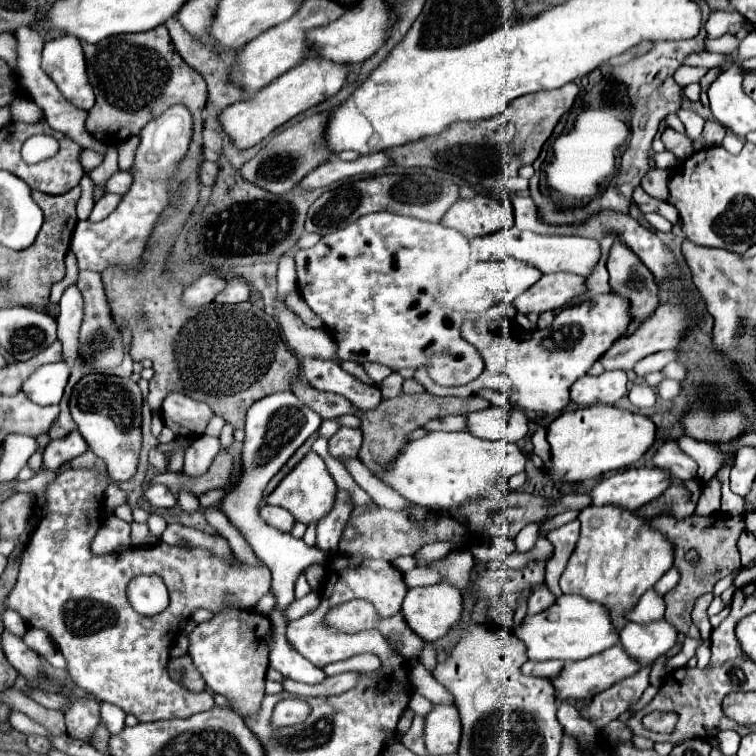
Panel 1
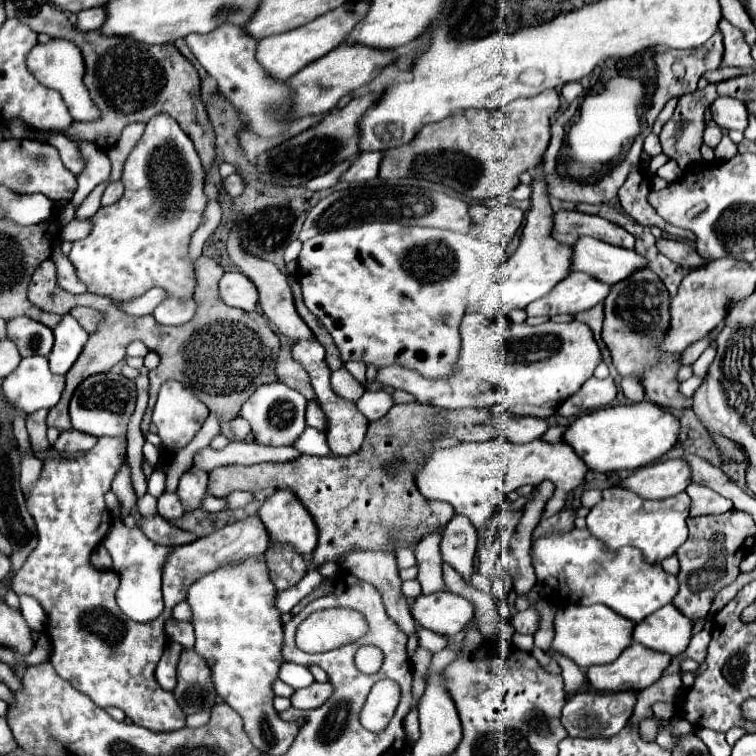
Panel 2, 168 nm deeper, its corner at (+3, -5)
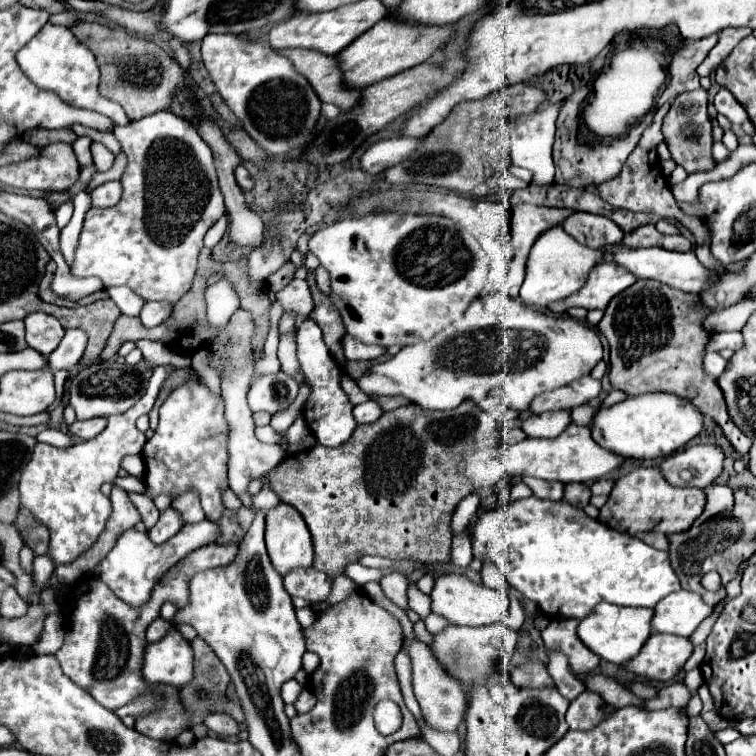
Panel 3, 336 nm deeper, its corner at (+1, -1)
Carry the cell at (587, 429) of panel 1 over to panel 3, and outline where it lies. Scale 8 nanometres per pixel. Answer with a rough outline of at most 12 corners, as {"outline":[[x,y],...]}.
{"outline":[[666,392],[602,406],[594,442],[628,460],[666,458],[702,414]]}

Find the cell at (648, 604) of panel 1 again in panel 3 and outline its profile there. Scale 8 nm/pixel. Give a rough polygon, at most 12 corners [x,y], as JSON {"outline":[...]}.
{"outline":[[514,500],[472,532],[480,560],[548,616],[654,608],[668,552],[566,502]]}

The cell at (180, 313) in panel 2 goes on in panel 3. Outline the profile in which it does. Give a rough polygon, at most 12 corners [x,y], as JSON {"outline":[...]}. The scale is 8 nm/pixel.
{"outline":[[146,302],[140,312],[144,326],[166,322],[174,308],[168,302]]}

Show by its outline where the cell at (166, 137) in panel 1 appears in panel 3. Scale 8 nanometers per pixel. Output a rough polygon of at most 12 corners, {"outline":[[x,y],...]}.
{"outline":[[170,110],[116,126],[124,194],[70,272],[176,304],[226,212]]}

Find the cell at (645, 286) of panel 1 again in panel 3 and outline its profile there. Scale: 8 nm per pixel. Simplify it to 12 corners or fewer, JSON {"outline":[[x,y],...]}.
{"outline":[[658,280],[616,294],[598,324],[610,382],[690,400],[736,454],[752,442],[704,374],[706,310]]}

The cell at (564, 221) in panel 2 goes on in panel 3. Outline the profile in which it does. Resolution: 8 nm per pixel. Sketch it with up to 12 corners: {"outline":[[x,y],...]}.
{"outline":[[574,212],[564,230],[590,248],[618,244],[624,232],[610,218]]}

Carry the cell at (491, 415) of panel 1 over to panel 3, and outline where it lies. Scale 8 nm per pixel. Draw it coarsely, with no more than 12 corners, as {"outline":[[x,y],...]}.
{"outline":[[570,410],[528,414],[522,430],[556,438],[570,424]]}

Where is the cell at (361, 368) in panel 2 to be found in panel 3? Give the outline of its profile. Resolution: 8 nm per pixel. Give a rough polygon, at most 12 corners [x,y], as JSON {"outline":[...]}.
{"outline":[[352,336],[342,346],[348,360],[374,360],[382,346],[366,346]]}

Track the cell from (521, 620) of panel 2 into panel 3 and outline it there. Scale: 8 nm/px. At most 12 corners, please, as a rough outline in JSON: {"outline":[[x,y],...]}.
{"outline":[[506,624],[448,626],[434,654],[464,688],[510,658],[518,632]]}

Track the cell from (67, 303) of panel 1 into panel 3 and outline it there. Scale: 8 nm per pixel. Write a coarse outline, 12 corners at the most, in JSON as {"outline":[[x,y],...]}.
{"outline":[[68,328],[48,356],[54,372],[72,370],[84,354],[86,332]]}

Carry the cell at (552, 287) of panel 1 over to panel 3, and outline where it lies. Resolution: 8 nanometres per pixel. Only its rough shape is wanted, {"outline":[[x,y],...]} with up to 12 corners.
{"outline":[[598,262],[586,286],[546,308],[604,310],[636,278],[614,262]]}

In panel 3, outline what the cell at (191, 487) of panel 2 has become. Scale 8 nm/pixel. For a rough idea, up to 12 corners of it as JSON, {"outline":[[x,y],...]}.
{"outline":[[196,490],[172,500],[186,524],[202,522],[206,514]]}

